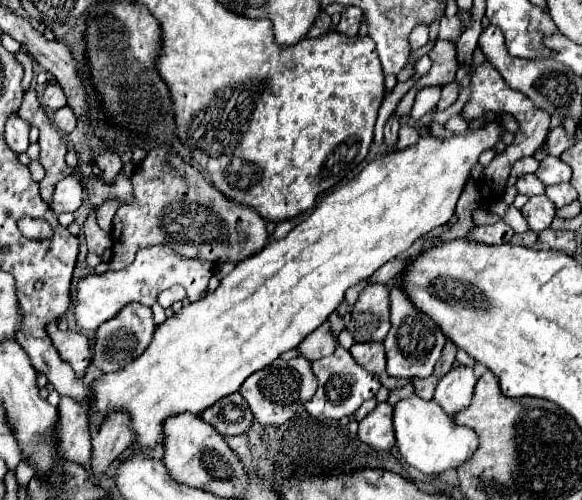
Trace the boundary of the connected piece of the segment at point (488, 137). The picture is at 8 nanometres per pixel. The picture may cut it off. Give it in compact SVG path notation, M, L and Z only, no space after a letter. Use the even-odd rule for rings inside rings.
M495 120L481 128L467 128L467 132L453 134L453 138L423 136L413 146L373 158L353 180L329 192L321 204L317 204L285 238L267 244L261 252L239 262L233 272L221 280L215 292L209 292L199 302L183 306L157 326L151 344L135 362L129 362L123 370L101 374L89 382L91 398L87 406L91 432L97 432L109 414L125 412L129 414L129 426L135 434L135 442L129 448L133 452L153 450L165 442L165 418L181 412L199 416L219 398L237 392L245 378L269 366L283 352L297 348L307 334L321 326L343 302L347 288L369 278L387 260L407 250L417 238L447 224L455 214L455 204L463 194L479 154L495 148L495 144L503 138L503 132L505 128Z

